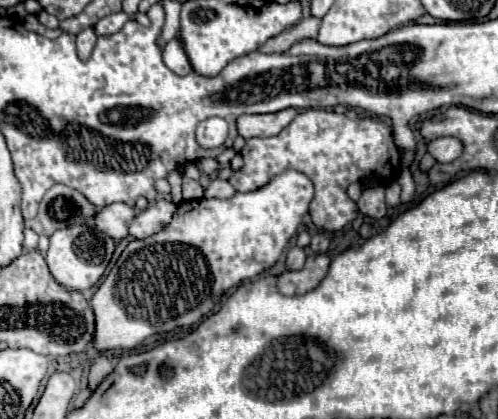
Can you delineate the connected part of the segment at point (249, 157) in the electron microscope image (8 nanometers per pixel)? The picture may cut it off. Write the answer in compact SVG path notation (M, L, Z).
M304 109L294 121L276 137L248 139L244 145L244 165L230 177L236 191L256 191L264 187L274 175L288 169L304 173L314 183L314 199L310 203L310 217L318 229L340 231L346 223L354 221L354 201L346 195L346 187L370 173L380 173L388 181L400 169L400 153L394 145L390 126L378 117L348 119L330 109Z

